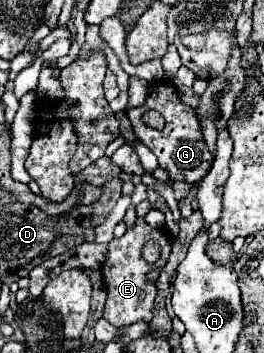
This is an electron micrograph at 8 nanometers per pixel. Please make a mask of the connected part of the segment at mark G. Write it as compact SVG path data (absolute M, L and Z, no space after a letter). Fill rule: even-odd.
M167 82L155 84L151 88L151 94L147 96L145 104L141 108L131 108L127 112L127 116L133 124L133 130L135 130L137 138L157 156L159 166L169 172L171 180L185 180L185 182L195 184L209 172L209 168L213 164L213 154L211 154L211 150L207 148L207 144L203 140L203 134L199 130L197 114L191 106L181 102L179 92L173 84L167 84ZM149 110L157 110L165 118L165 128L163 130L153 130L153 128L143 124L141 118Z

